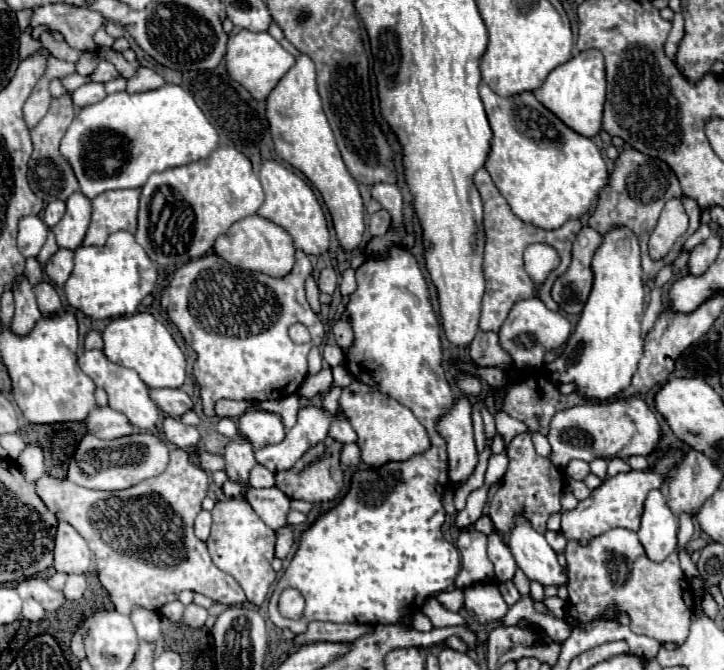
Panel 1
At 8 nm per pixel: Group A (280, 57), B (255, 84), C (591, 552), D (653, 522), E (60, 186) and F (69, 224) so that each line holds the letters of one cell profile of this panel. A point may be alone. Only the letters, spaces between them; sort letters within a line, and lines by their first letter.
A B
C
D
E
F

